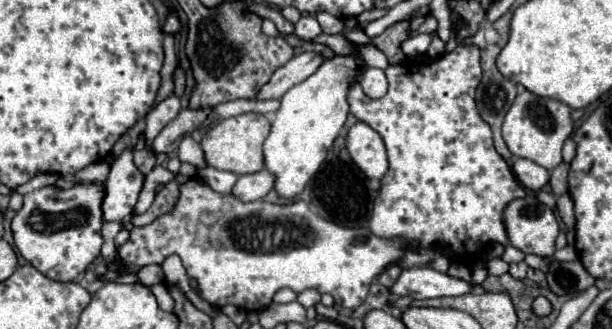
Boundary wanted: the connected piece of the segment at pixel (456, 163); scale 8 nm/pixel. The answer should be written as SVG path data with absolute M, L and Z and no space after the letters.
M460 43L452 53L446 53L430 63L402 63L402 65L390 65L386 69L386 77L388 77L388 93L380 99L370 99L366 97L366 93L362 91L360 83L354 81L348 89L348 103L350 103L350 113L358 119L358 121L364 121L368 123L376 133L380 133L380 137L384 139L384 145L386 145L386 151L388 151L388 163L390 163L390 169L386 173L386 177L382 179L382 187L378 191L378 197L374 201L374 211L372 211L372 219L370 219L370 231L378 237L384 237L384 239L392 239L392 237L406 237L410 241L418 241L422 245L422 249L430 247L432 243L444 243L448 247L452 247L460 257L474 257L478 259L478 255L482 253L482 249L488 245L488 243L502 243L506 245L508 243L508 237L504 233L504 223L502 223L502 211L504 211L504 205L508 205L508 201L516 199L516 197L524 197L524 189L520 187L520 183L516 181L516 177L512 177L512 171L510 167L506 165L506 161L496 153L494 145L492 145L492 131L488 129L488 123L484 123L480 119L480 115L476 113L476 103L474 103L474 91L476 91L476 85L480 83L480 77L482 77L482 69L480 69L480 49L474 47L474 45L464 45Z

